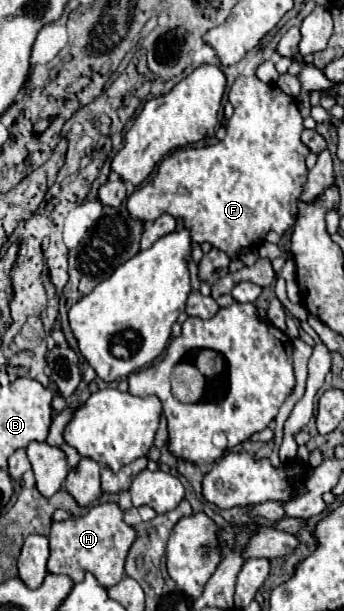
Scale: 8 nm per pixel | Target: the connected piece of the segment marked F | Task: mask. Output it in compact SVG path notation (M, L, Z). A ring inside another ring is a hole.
M240 75L228 93L228 99L234 107L234 115L228 119L226 137L218 145L184 147L170 153L160 163L156 175L126 199L126 211L132 219L142 221L144 225L150 225L164 213L172 215L174 219L182 219L192 241L200 245L210 243L212 247L236 259L242 249L258 249L268 231L284 235L296 225L296 203L308 177L306 155L310 149L300 139L304 125L298 103L280 87L262 83L254 75Z

